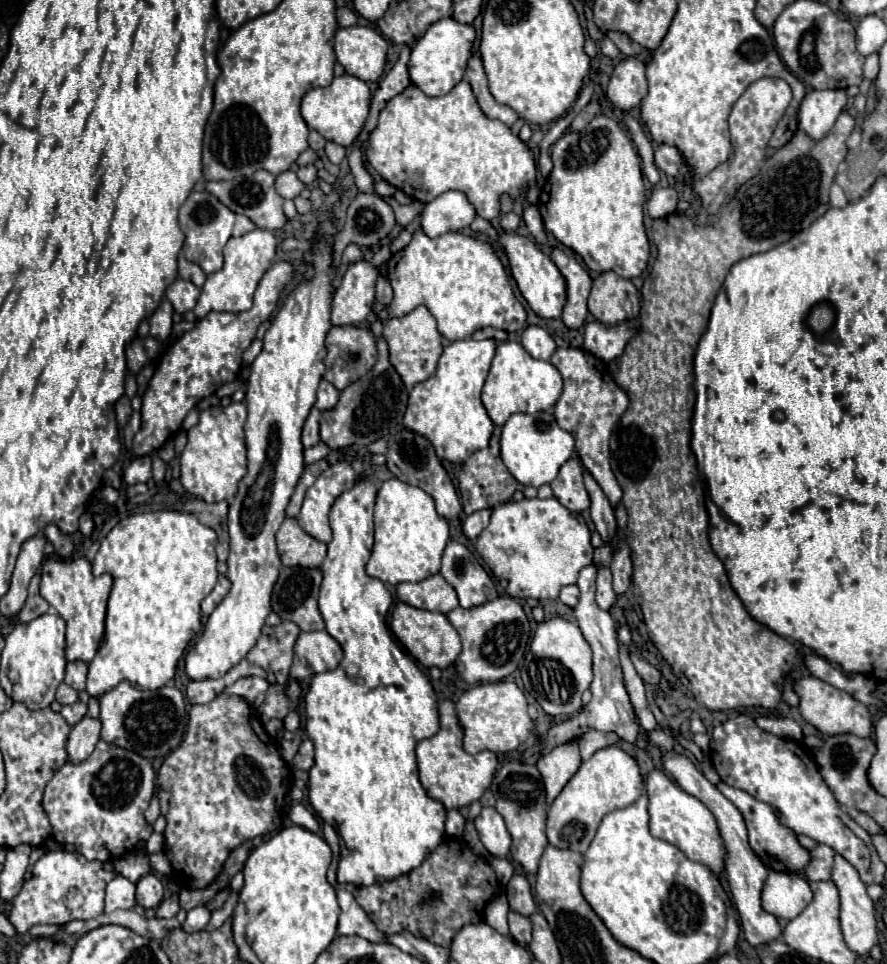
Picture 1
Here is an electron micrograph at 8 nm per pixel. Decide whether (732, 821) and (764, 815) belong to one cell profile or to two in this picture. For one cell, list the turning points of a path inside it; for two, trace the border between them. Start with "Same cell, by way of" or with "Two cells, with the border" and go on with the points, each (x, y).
Two cells, with the border (716, 786), (736, 806), (737, 811), (740, 811), (747, 828), (752, 850), (770, 870)

